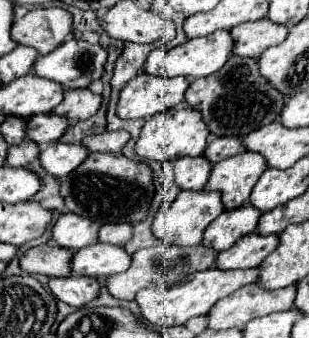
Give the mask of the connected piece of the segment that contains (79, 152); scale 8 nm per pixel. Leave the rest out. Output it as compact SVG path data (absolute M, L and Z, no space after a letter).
M50 143L40 153L40 165L52 177L62 179L68 173L72 173L86 157L88 157L88 151L80 143L78 145Z

